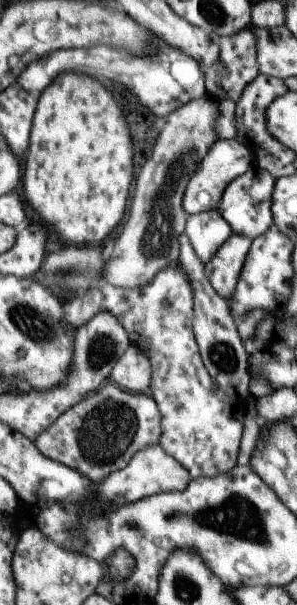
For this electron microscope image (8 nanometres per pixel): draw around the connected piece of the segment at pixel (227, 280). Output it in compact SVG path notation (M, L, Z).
M232 233L213 257L204 263L203 273L213 291L221 299L229 299L233 295L251 240L243 235Z

